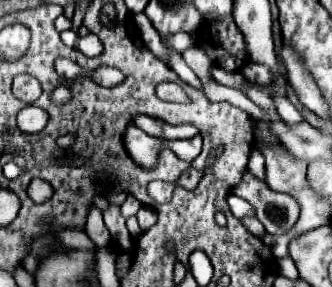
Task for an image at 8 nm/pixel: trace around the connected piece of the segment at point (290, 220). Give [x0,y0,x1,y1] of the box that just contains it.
[234,173,300,235]

